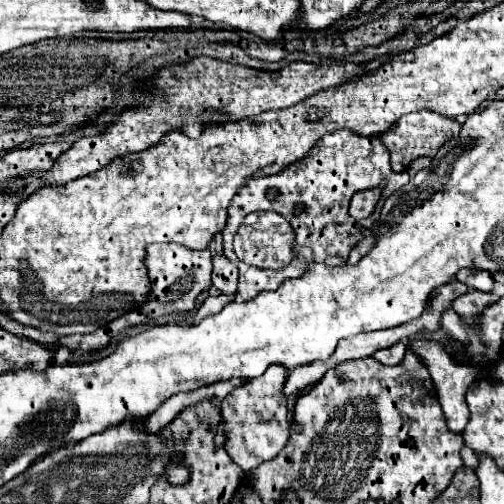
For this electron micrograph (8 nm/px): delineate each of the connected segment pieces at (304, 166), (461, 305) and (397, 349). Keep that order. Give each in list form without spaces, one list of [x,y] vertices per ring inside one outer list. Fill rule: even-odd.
[[[337,130],[335,134],[327,134],[323,138],[323,142],[319,142],[319,146],[315,146],[315,150],[311,150],[311,154],[307,154],[307,158],[287,166],[287,170],[283,170],[283,174],[253,178],[251,182],[245,182],[229,206],[227,226],[223,230],[223,254],[231,262],[235,260],[235,266],[239,268],[237,300],[247,302],[261,292],[275,290],[279,286],[279,282],[283,282],[283,278],[299,276],[303,272],[303,266],[307,266],[307,262],[321,262],[325,266],[343,266],[349,256],[349,250],[355,246],[355,242],[359,242],[359,226],[361,226],[347,212],[349,200],[357,190],[377,188],[377,184],[383,178],[387,178],[389,184],[381,192],[381,200],[377,202],[377,208],[371,216],[373,222],[377,220],[377,212],[383,206],[385,198],[391,196],[395,190],[399,190],[399,186],[407,184],[409,174],[407,172],[397,174],[391,170],[387,148],[383,146],[383,142],[379,142],[377,136],[359,138],[357,134],[351,134],[349,130]],[[267,188],[277,188],[281,192],[281,196],[277,200],[267,200],[267,196],[265,196]],[[299,202],[305,204],[305,210],[303,210],[303,214],[295,216],[293,206]],[[267,208],[289,210],[289,224],[299,226],[299,230],[295,232],[295,236],[297,236],[295,258],[299,258],[299,260],[293,260],[289,266],[285,266],[281,270],[251,268],[251,266],[243,264],[241,260],[237,260],[237,256],[233,252],[233,238],[237,234],[237,228],[243,222],[243,218],[255,210],[267,210]]]
[[[469,290],[467,294],[459,296],[453,300],[453,310],[457,314],[461,314],[463,318],[473,318],[475,314],[483,312],[483,306],[495,302],[499,296],[497,294],[487,294],[487,292],[479,292],[479,290]]]
[[[397,342],[397,344],[393,344],[389,348],[383,348],[383,350],[373,354],[375,360],[379,360],[383,364],[389,364],[389,366],[399,364],[403,360],[403,356],[405,356],[405,344],[403,342]]]

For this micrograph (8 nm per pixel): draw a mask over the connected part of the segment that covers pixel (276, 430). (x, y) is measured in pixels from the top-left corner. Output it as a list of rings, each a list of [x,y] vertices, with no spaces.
[[[269,366],[265,374],[243,380],[241,386],[237,386],[231,394],[223,398],[221,416],[223,416],[223,432],[225,432],[225,452],[243,470],[251,470],[275,458],[283,450],[289,438],[291,418],[287,416],[285,398],[275,398],[275,394],[281,394],[287,376],[289,376],[289,368]]]

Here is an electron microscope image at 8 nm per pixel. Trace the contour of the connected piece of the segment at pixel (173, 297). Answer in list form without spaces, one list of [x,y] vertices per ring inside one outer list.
[[[147,244],[145,268],[151,284],[149,300],[161,300],[171,312],[191,312],[197,296],[211,286],[211,250],[189,250],[179,244]]]

